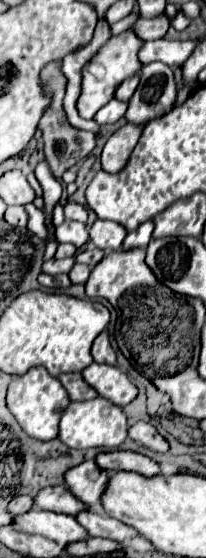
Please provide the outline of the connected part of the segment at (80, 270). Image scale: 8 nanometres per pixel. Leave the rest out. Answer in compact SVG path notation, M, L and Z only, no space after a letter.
M76 264L70 272L72 284L86 284L88 276L90 276L90 268L86 268L86 264Z

